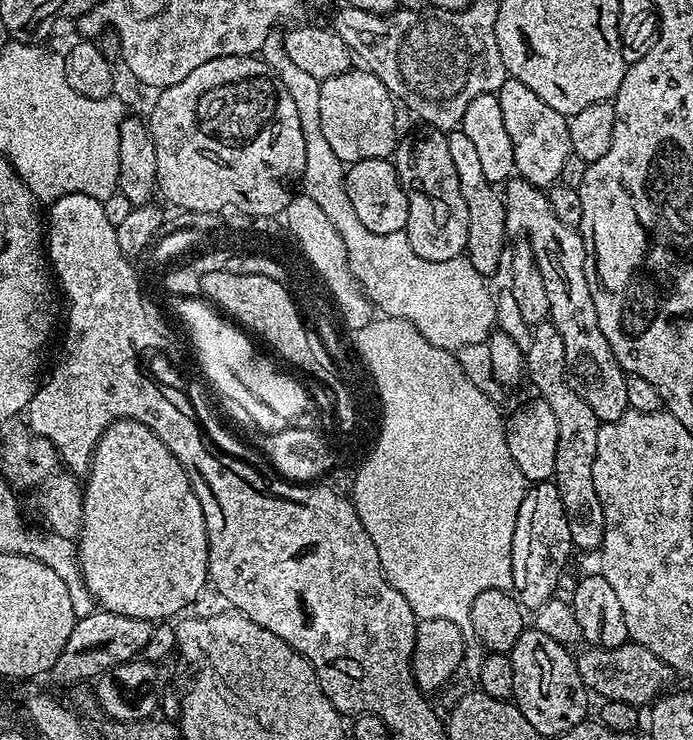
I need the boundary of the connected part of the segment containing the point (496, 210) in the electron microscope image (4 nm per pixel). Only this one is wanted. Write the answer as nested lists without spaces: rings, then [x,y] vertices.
[[[452,130],[447,133],[450,146],[450,158],[454,161],[454,174],[458,174],[458,186],[462,190],[462,198],[466,198],[466,206],[470,214],[470,234],[466,258],[485,278],[491,277],[491,272],[501,271],[502,261],[506,256],[504,235],[509,235],[508,212],[504,208],[504,197],[492,184],[482,170],[480,156],[476,147],[470,143],[470,138],[462,130]]]

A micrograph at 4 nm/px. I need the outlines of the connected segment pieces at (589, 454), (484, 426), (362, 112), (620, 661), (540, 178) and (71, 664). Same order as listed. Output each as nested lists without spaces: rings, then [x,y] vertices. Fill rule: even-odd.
[[[550,322],[535,325],[526,343],[524,363],[527,379],[532,379],[535,395],[550,404],[558,420],[554,482],[558,486],[558,494],[562,494],[566,522],[570,522],[573,549],[599,553],[606,530],[606,514],[602,514],[602,502],[598,502],[598,490],[594,490],[594,454],[598,454],[600,420],[572,389],[566,366],[566,346],[562,346],[562,334],[558,334],[556,327]]]
[[[393,316],[373,318],[368,325],[354,332],[356,352],[364,359],[363,367],[375,380],[379,380],[383,389],[384,404],[387,405],[387,423],[384,426],[383,440],[380,440],[379,451],[370,454],[372,460],[363,461],[356,472],[356,481],[352,484],[350,499],[356,507],[358,518],[362,518],[362,526],[366,534],[370,534],[370,542],[374,542],[374,550],[378,550],[378,562],[384,571],[386,582],[410,602],[410,610],[414,610],[417,621],[445,620],[454,622],[454,626],[467,629],[471,625],[470,610],[474,602],[484,592],[507,592],[512,587],[512,543],[514,542],[514,522],[518,522],[518,506],[522,506],[522,498],[526,491],[526,481],[522,470],[515,465],[507,450],[505,417],[492,405],[492,400],[464,373],[464,368],[455,359],[453,353],[444,348],[434,346],[418,334],[418,330],[410,322],[399,320]]]
[[[349,70],[320,81],[320,97],[318,98],[318,114],[322,118],[322,134],[326,134],[326,142],[330,142],[330,150],[338,154],[345,165],[357,164],[363,160],[382,160],[395,153],[398,143],[396,132],[397,101],[392,93],[386,90],[383,82],[367,70]]]
[[[629,642],[617,648],[588,646],[583,651],[585,652],[576,656],[578,674],[582,678],[585,688],[591,690],[595,695],[597,692],[601,701],[613,700],[637,706],[648,706],[661,693],[673,687],[674,673],[671,666],[662,662],[654,654],[650,654],[650,650],[646,650],[646,646]]]
[[[511,78],[505,80],[496,97],[498,106],[502,106],[502,119],[510,134],[510,142],[514,142],[515,175],[541,190],[555,185],[567,156],[572,152],[568,117],[558,114],[554,106],[546,106],[530,86],[522,86],[522,82]]]
[[[95,610],[84,618],[78,618],[70,632],[69,641],[63,647],[62,654],[52,667],[50,676],[66,686],[78,680],[94,680],[116,665],[135,659],[148,644],[155,623],[150,620],[130,618],[128,615],[114,614]]]

